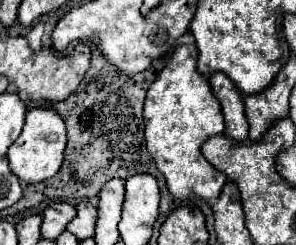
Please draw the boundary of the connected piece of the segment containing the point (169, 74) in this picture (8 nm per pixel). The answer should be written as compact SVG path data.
M180 45L170 57L168 65L150 85L144 101L148 153L154 159L156 169L166 177L170 193L178 201L186 201L192 197L220 197L222 187L226 185L226 175L210 167L210 163L204 159L200 151L206 139L224 133L224 117L208 79L198 73L196 61L196 47Z

